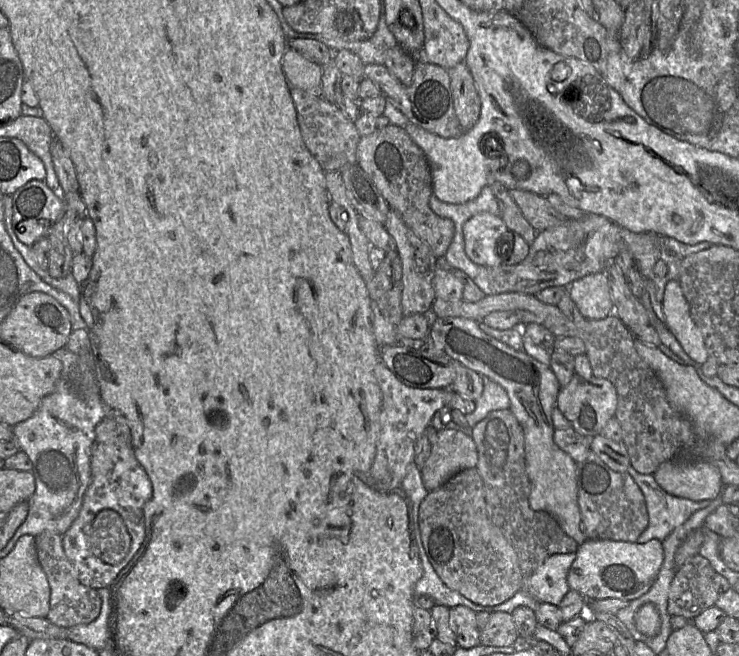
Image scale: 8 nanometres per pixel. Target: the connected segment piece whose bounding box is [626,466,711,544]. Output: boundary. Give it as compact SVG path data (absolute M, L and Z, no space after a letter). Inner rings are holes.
M632 466L627 471L642 491L649 516L647 528L635 541L646 543L652 539L663 542L677 527L695 512L707 507L711 501L693 501L665 492L653 474L640 474Z

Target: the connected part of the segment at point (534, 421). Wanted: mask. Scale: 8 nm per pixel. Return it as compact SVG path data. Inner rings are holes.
M438 317L431 325L429 336L442 353L463 366L478 372L498 383L507 393L509 410L521 425L524 433L525 466L531 483L529 504L533 510L545 511L552 515L563 531L579 545L587 540L582 529L581 513L578 504L576 462L554 442L555 427L552 422L552 410L557 407L557 396L562 389L555 374L549 366L528 355L523 350L515 350L507 344L486 334L480 322L459 317Z

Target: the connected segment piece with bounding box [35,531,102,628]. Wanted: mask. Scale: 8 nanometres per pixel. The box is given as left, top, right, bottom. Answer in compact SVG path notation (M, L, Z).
M44 531L35 537L35 546L38 561L50 588L50 610L47 619L56 626L69 628L94 621L100 614L102 601L96 589L89 588L79 581L77 571L64 552L62 537L55 532Z

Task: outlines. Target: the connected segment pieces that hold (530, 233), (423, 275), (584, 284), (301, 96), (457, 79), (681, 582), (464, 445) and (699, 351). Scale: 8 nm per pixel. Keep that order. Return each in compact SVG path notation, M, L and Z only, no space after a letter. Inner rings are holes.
M497 182L493 183L491 187L499 204L500 216L507 225L508 230L522 236L531 245L537 231L523 216L520 208L512 198L510 190Z
M390 210L384 227L392 237L395 249L398 251L402 264L402 311L403 315L424 314L431 309L435 300L433 277L436 271L436 257L429 245L421 240L402 220L399 214Z
M604 271L586 275L568 285L568 294L582 316L598 320L613 314L613 299Z
M291 87L290 92L297 110L302 138L322 169L325 172L339 171L346 165L357 164L357 146L361 135L341 108L322 96L313 96L299 88Z
M464 61L449 70L454 109L464 132L477 122L481 99L473 76Z
M700 555L689 558L677 568L669 588L669 615L692 620L715 606L720 596L715 588L716 574L710 562Z
M452 429L437 431L431 453L420 468L421 478L428 492L445 484L455 474L477 465L476 445L470 435Z
M677 280L665 285L661 301L666 326L686 354L698 365L706 362L708 353L702 332L694 322L689 304Z

